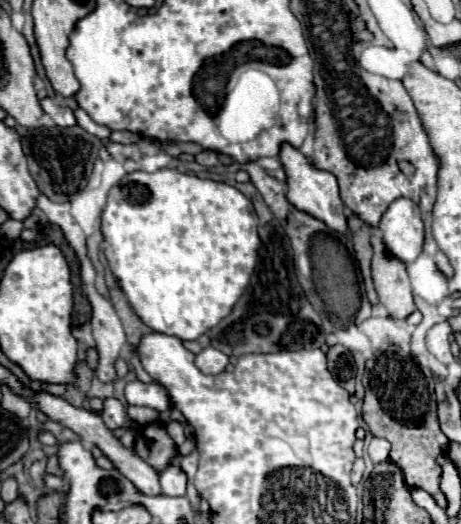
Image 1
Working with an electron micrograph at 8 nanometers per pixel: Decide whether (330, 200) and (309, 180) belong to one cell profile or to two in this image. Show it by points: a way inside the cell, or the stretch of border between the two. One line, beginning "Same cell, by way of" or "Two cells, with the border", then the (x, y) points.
Same cell, by way of (317, 193)

